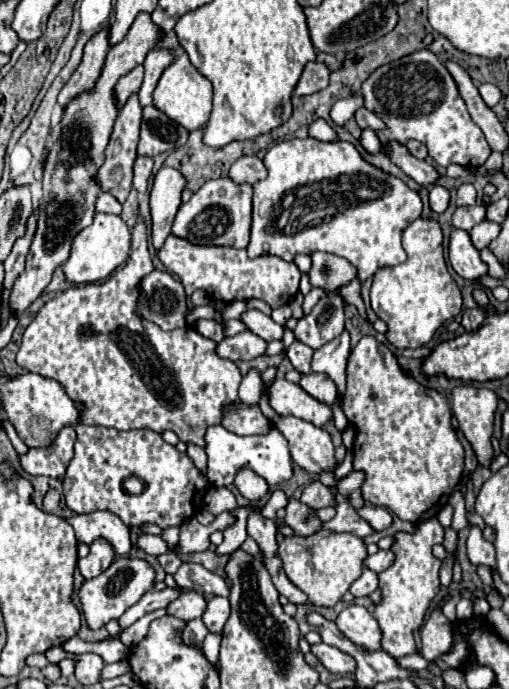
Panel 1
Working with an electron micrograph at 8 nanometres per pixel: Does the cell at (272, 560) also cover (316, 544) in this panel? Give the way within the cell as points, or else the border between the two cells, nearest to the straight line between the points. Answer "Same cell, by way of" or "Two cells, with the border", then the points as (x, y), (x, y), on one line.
Two cells, with the border (279, 544), (278, 554), (282, 559), (286, 576), (288, 576), (294, 586), (297, 586), (306, 594), (309, 603)

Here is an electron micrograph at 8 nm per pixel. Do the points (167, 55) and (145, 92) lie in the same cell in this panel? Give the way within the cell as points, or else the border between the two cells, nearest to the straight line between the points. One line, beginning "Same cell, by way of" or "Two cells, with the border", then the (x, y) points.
Same cell, by way of (156, 74)

